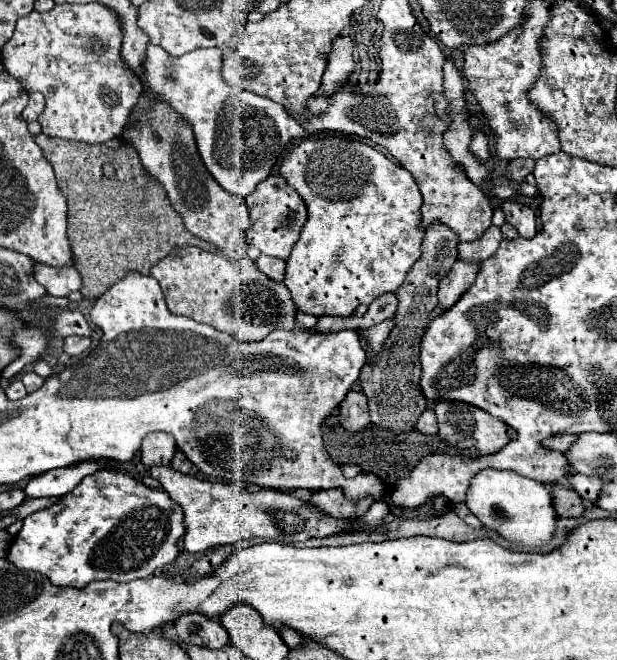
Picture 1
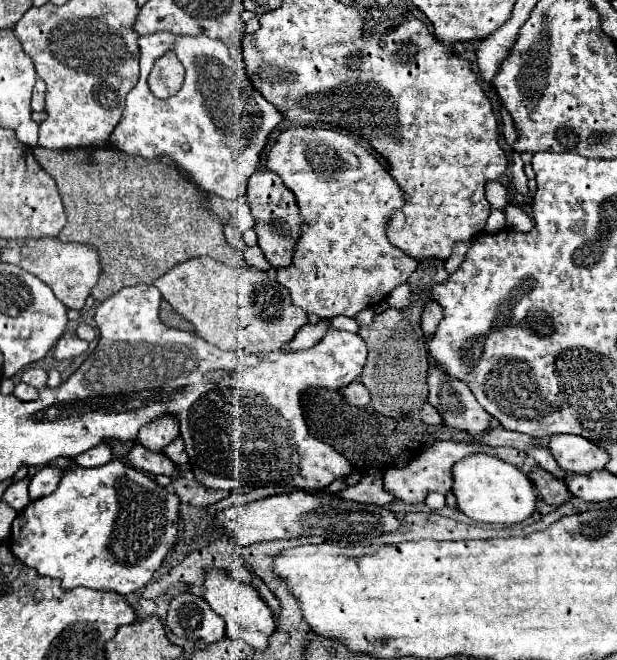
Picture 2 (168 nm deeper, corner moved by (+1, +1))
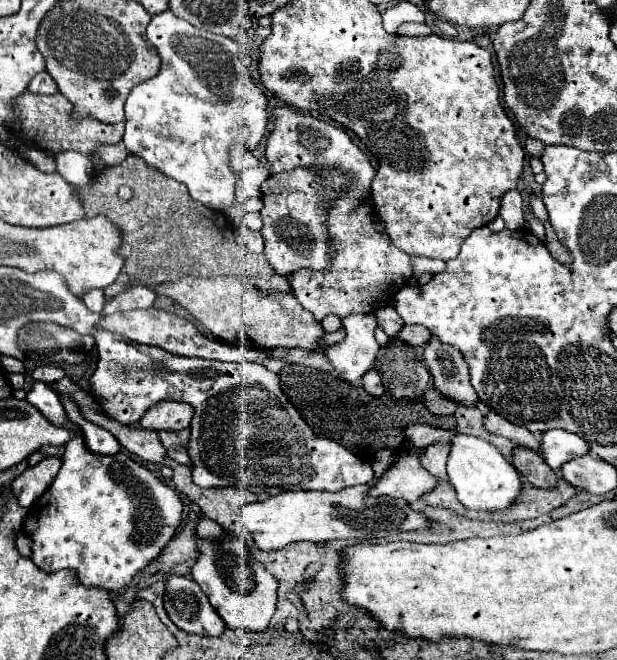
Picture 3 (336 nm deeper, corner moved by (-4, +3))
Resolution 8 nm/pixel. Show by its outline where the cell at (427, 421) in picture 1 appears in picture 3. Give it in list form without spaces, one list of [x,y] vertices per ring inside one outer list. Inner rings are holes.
[[[430,388],[430,392],[424,394],[424,404],[434,414],[454,414],[454,410],[458,406],[458,404],[454,404],[454,400],[440,394],[436,388]]]

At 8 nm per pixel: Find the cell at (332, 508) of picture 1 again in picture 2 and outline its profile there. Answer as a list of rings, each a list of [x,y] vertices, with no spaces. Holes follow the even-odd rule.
[[[379,472],[365,474],[359,484],[347,486],[345,490],[339,492],[339,496],[343,500],[353,500],[353,502],[361,502],[361,504],[377,504],[377,506],[385,506],[393,500],[393,496],[389,496],[389,492],[385,492],[383,476]]]

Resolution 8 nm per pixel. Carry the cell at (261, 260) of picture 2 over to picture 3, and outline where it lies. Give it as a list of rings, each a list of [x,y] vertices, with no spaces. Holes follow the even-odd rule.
[[[238,224],[236,226],[236,242],[246,246],[248,250],[252,252],[262,252],[264,250],[264,240],[262,240],[262,234],[260,232],[254,232],[250,230],[246,224]]]

